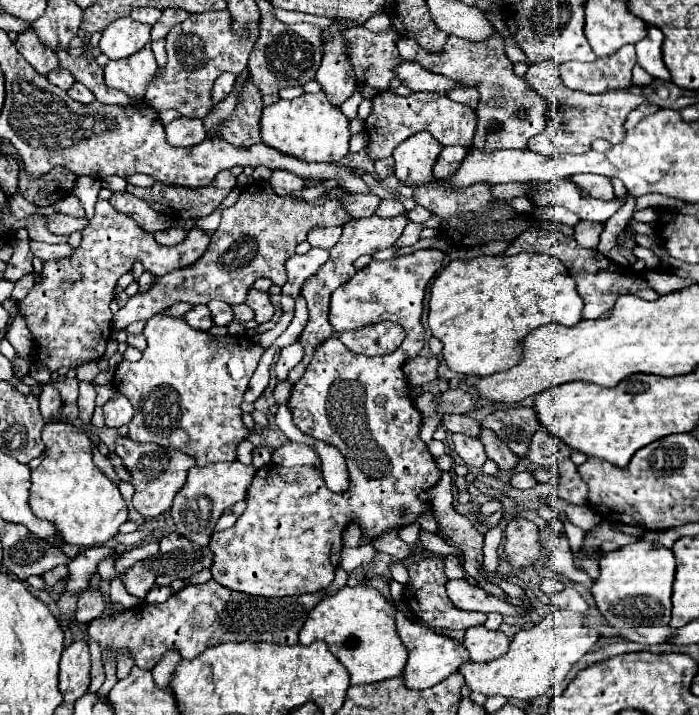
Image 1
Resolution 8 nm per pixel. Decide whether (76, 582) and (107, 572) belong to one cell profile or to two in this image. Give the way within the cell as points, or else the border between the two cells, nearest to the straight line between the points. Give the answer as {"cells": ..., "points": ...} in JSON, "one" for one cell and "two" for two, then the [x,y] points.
{"cells":"two","points":[[97,573],[98,564],[101,561],[105,560],[106,558],[111,558],[111,556],[118,557]]}

